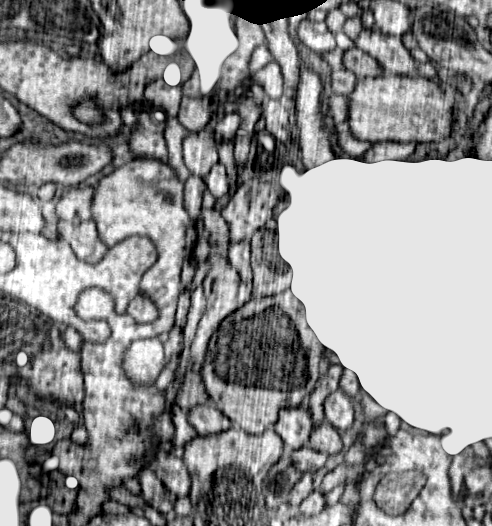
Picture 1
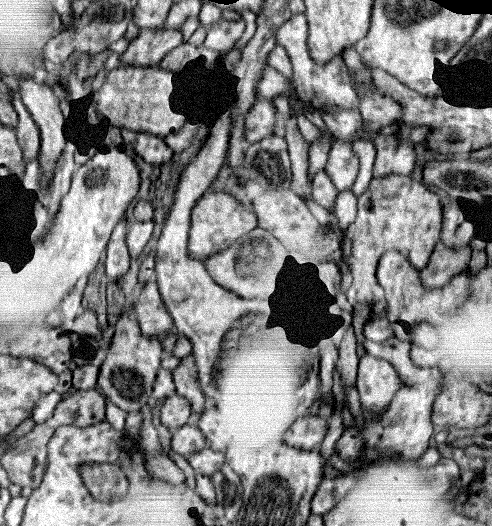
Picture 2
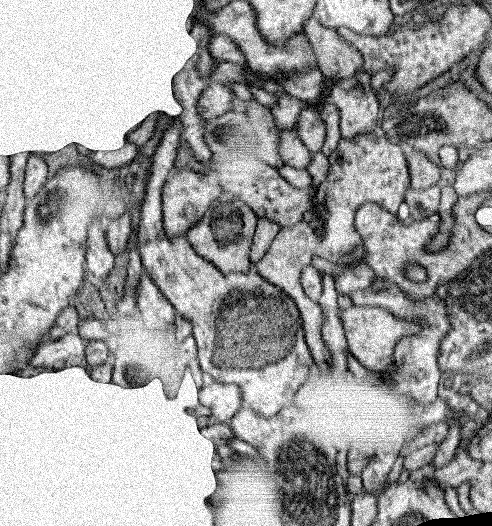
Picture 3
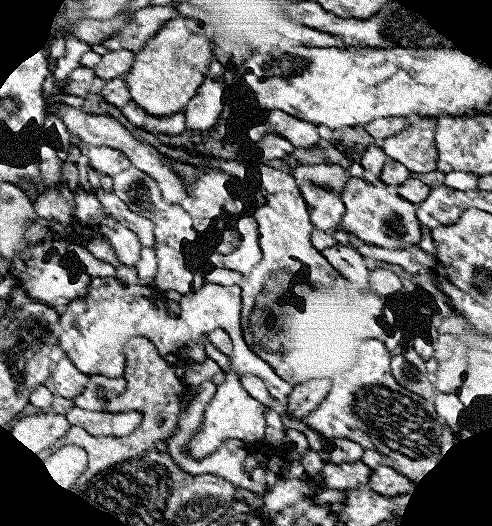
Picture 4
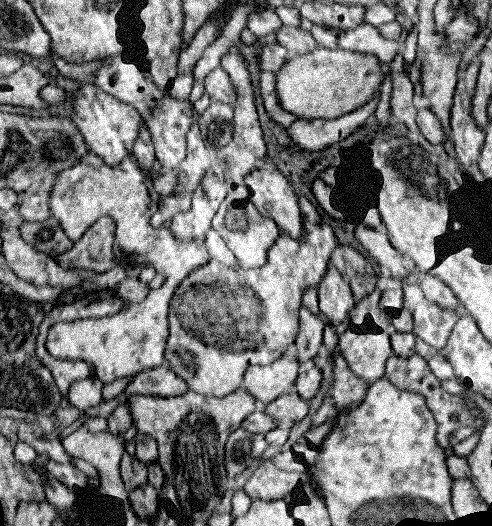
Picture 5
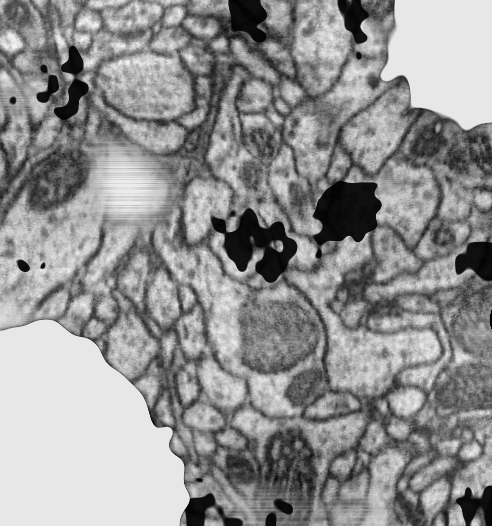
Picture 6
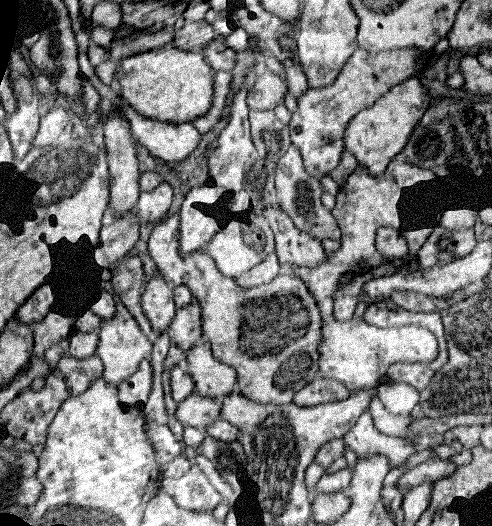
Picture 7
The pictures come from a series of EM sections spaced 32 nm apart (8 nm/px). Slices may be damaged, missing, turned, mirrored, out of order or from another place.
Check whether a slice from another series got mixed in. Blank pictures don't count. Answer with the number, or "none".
none

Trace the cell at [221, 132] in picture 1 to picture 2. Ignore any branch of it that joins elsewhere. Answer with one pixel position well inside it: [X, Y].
[310, 131]

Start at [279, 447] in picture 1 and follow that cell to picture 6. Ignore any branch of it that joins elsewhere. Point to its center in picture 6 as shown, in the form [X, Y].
[295, 455]

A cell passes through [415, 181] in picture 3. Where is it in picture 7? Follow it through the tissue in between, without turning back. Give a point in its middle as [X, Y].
[457, 216]

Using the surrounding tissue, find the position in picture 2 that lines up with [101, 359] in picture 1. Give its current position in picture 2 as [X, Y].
[414, 383]

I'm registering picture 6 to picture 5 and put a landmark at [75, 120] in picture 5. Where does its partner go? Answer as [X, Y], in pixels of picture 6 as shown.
[414, 117]

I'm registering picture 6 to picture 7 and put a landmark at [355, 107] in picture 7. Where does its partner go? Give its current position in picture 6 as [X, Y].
[351, 111]

